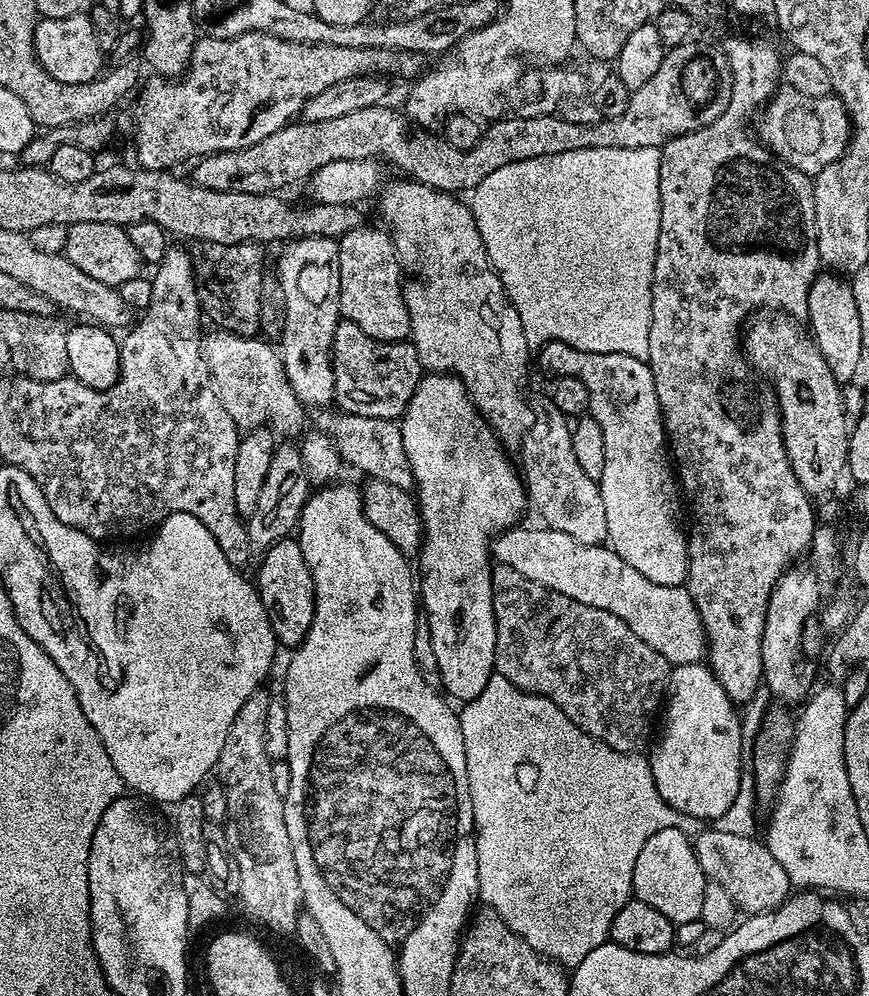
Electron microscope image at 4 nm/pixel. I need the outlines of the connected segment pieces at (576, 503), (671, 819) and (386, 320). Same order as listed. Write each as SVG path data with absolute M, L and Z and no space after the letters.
M544 394L537 400L531 401L534 422L530 430L526 430L524 443L520 445L519 455L524 455L524 468L522 464L522 479L528 493L528 504L541 516L543 523L554 530L562 530L562 534L570 534L570 538L578 538L578 542L587 544L604 544L608 540L606 530L606 506L602 506L602 494L597 480L590 478L574 455L574 442L572 441L572 428L569 417L554 406L551 395Z
M493 674L482 692L461 708L464 709L459 709L458 715L476 823L474 835L478 858L479 899L483 907L493 908L498 918L502 918L502 922L506 922L506 926L510 926L510 930L514 930L514 934L518 934L518 938L526 941L535 952L556 961L561 966L575 966L578 962L582 962L582 958L586 958L586 954L590 954L590 950L598 950L598 946L609 943L608 931L614 914L622 910L627 900L633 899L634 862L638 862L638 854L642 851L642 846L646 846L647 840L653 834L658 834L658 830L679 827L692 838L701 831L702 822L698 818L674 810L662 798L662 794L658 794L647 755L640 752L619 752L606 746L606 742L594 738L589 732L583 732L573 720L566 718L566 714L562 714L562 710L558 710L554 702L550 702L545 696L524 692L511 684L505 676Z
M359 226L339 237L340 315L343 319L354 322L358 330L370 334L370 338L404 342L410 336L410 314L404 301L400 260L396 257L396 248L392 245L391 235L383 227L380 228Z

